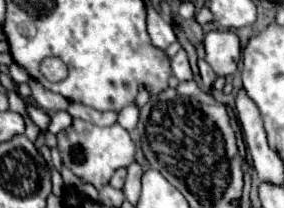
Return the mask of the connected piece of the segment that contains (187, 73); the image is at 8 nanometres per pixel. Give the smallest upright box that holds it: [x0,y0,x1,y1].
[173,49,193,81]

